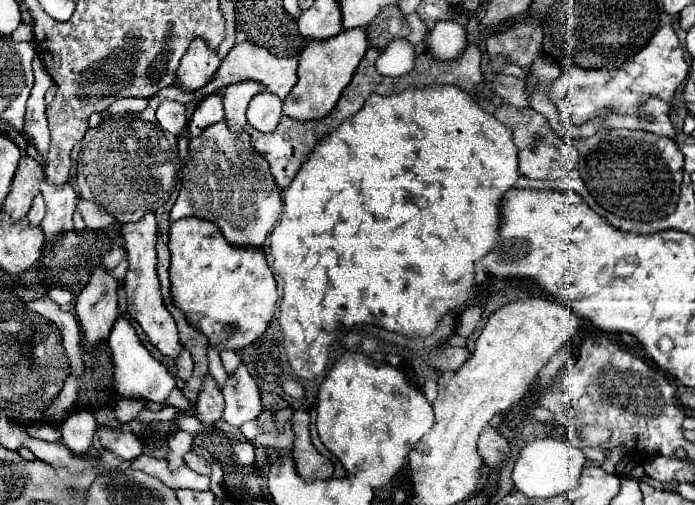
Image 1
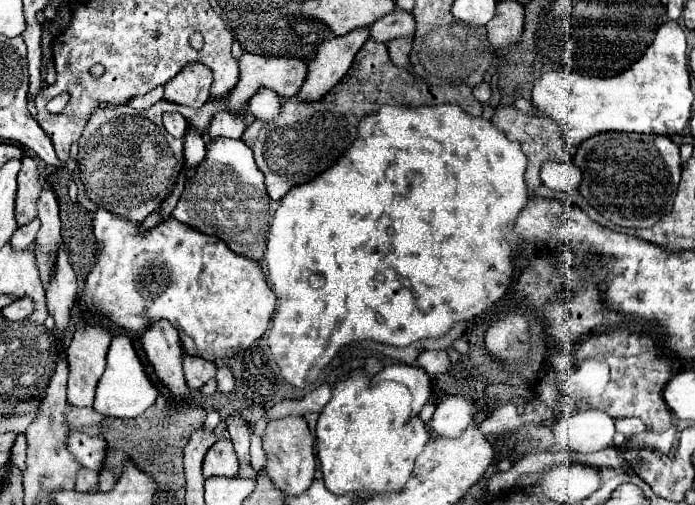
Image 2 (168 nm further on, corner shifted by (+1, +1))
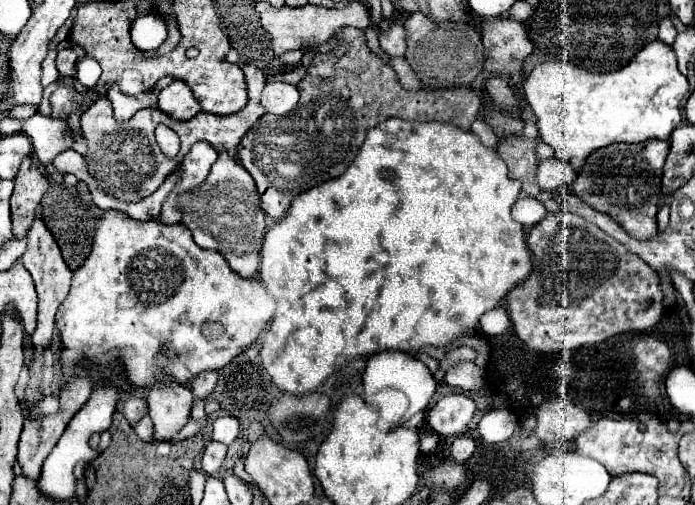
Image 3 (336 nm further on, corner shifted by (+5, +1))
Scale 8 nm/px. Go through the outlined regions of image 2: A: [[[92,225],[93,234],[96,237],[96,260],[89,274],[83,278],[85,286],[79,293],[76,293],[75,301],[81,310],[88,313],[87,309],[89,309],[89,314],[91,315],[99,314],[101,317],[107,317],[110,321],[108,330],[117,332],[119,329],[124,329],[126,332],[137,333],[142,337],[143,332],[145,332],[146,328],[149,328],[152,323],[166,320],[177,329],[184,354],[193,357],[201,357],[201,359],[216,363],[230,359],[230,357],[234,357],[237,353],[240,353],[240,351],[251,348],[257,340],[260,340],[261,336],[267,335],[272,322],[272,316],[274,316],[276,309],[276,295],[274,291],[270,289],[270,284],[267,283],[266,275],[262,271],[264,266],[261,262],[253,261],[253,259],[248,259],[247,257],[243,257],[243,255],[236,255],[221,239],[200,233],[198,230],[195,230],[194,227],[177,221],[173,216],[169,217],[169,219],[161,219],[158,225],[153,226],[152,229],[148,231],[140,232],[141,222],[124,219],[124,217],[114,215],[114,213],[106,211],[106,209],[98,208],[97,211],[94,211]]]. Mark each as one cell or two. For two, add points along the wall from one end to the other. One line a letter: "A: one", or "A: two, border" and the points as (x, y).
A: one

